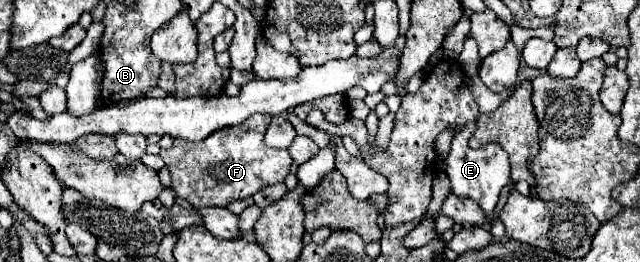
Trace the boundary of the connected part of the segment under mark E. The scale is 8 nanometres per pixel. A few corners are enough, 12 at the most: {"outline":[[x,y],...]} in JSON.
{"outline":[[454,137],[442,171],[452,193],[492,213],[510,181],[496,143],[470,149]]}

